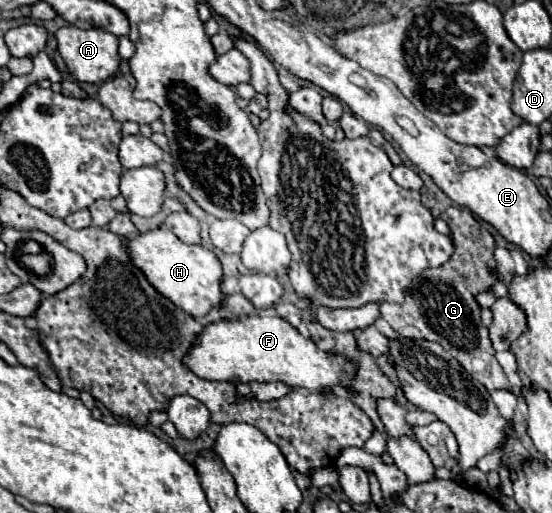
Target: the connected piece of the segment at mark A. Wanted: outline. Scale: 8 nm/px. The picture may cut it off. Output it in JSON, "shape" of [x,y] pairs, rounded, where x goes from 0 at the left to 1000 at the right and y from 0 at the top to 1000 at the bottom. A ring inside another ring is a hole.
{"shape":[[[112,51],[101,62],[105,78],[105,101],[116,113],[123,140],[141,160],[192,160],[199,148],[210,148],[217,140],[221,113],[214,105],[214,74],[199,70],[199,62],[185,62],[181,55],[149,58],[138,51]]]}

